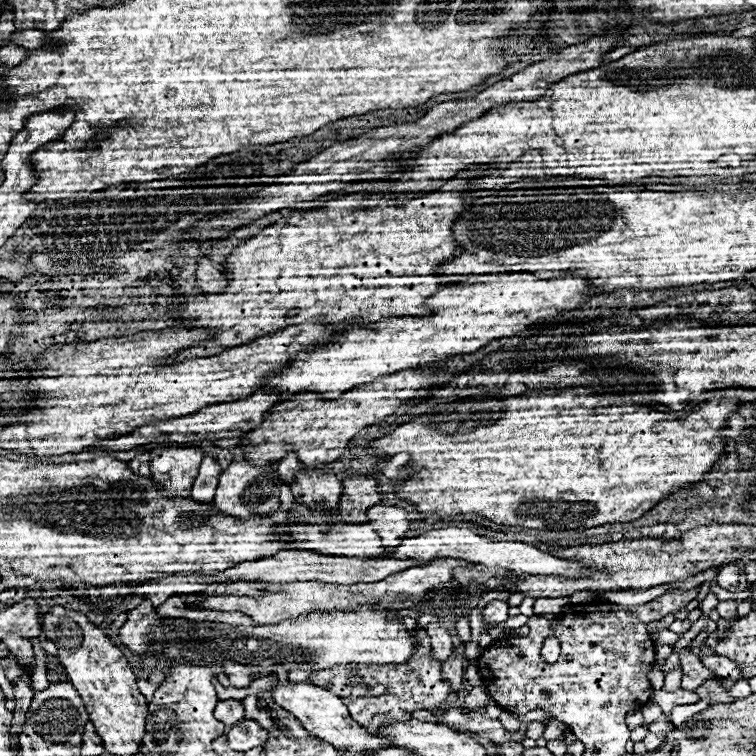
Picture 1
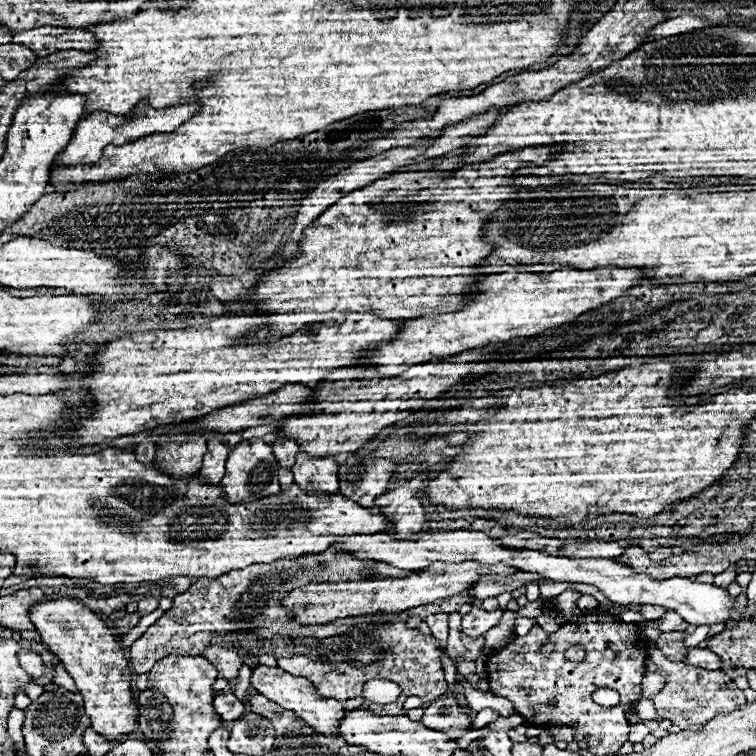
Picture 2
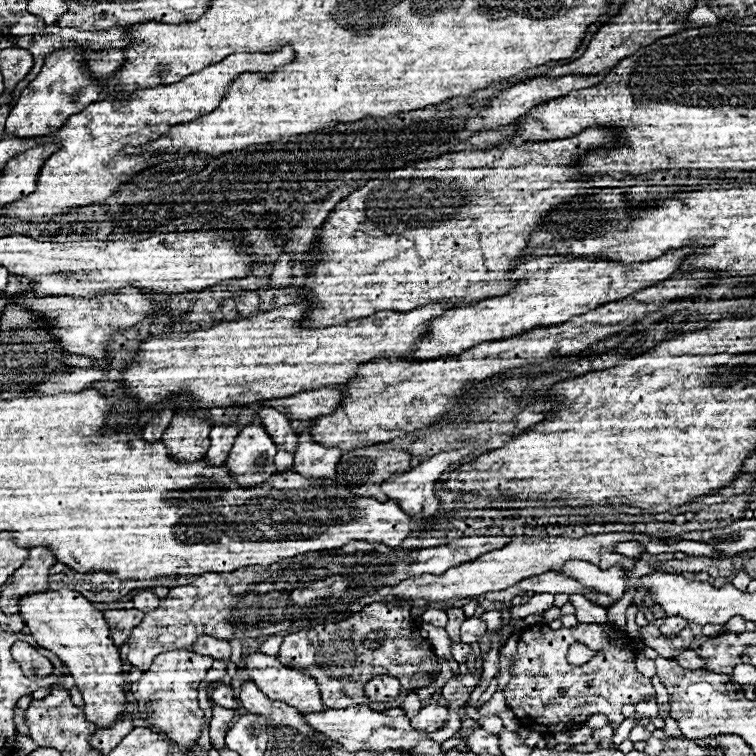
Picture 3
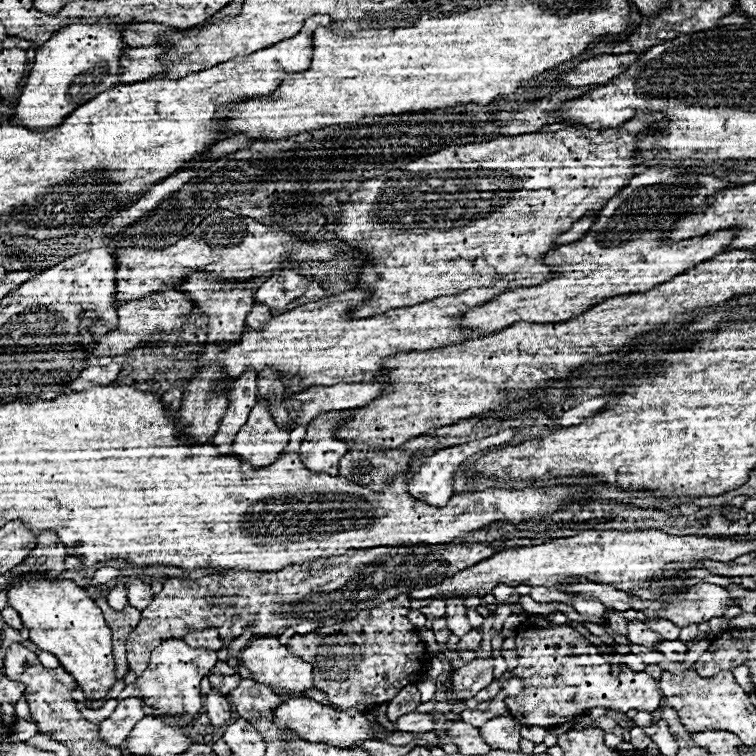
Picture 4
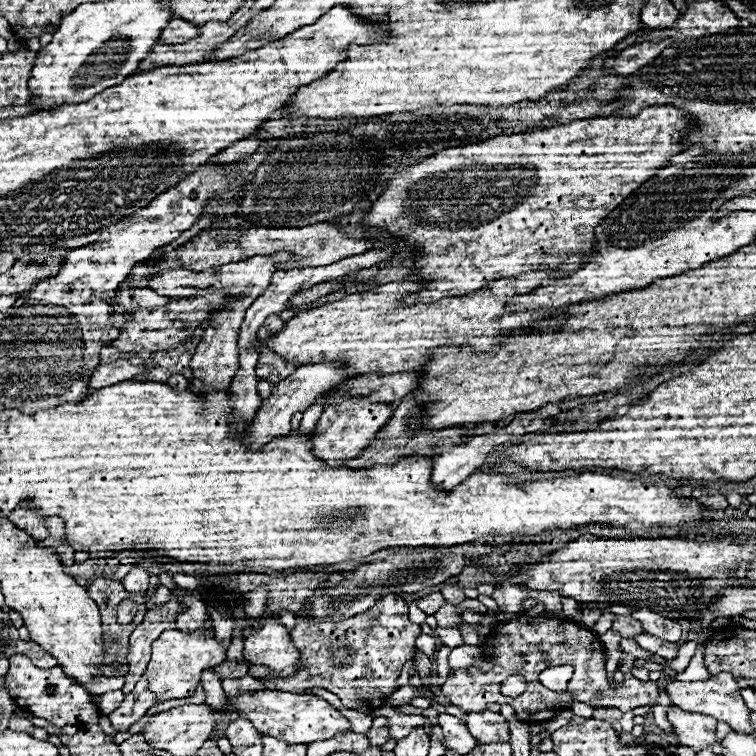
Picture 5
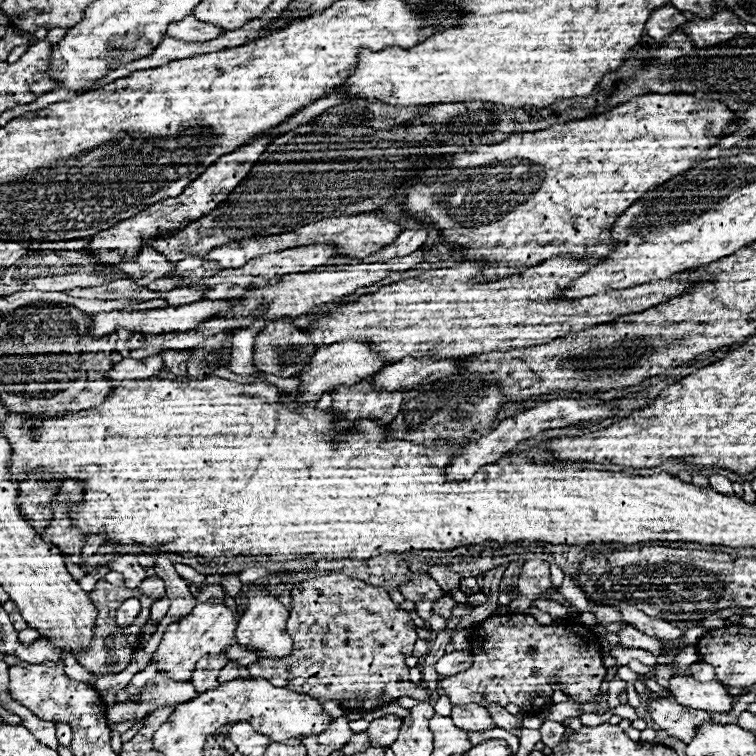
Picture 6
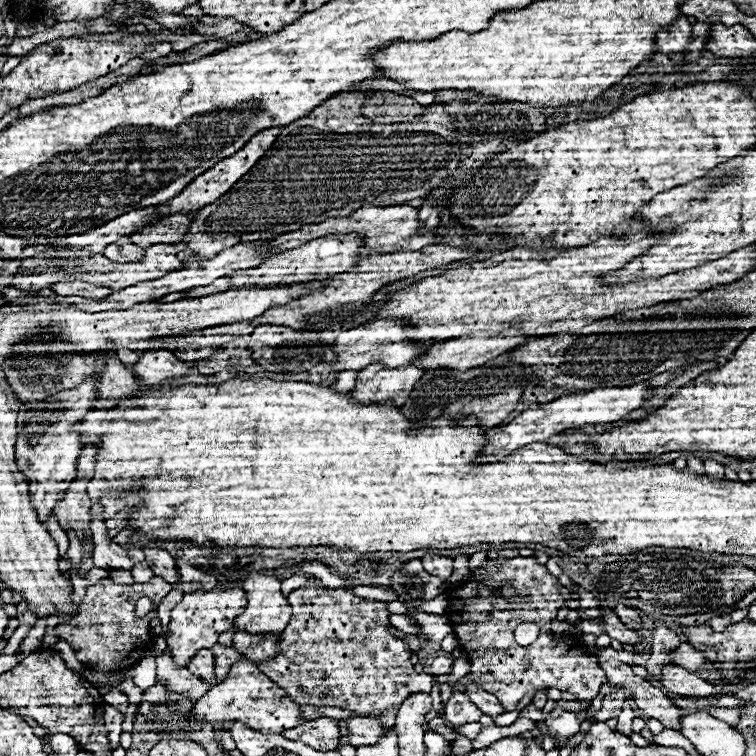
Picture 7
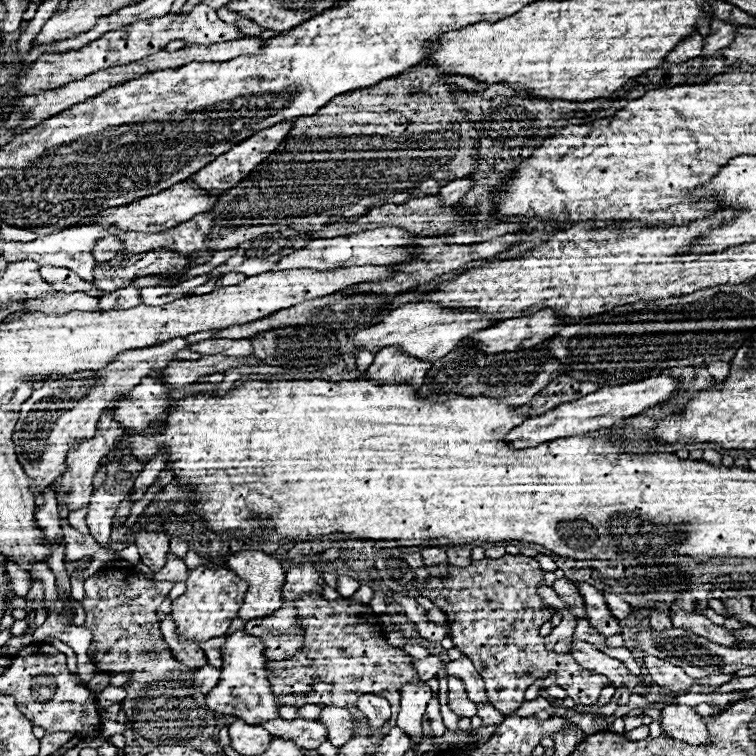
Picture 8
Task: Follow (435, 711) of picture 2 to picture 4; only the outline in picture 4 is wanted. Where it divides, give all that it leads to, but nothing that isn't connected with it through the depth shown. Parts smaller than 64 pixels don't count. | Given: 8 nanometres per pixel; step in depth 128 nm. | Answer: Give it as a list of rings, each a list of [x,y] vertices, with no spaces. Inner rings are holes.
[[[410,712],[404,714],[396,720],[396,726],[400,732],[410,732],[410,734],[424,734],[434,730],[434,714],[420,714],[420,712]]]

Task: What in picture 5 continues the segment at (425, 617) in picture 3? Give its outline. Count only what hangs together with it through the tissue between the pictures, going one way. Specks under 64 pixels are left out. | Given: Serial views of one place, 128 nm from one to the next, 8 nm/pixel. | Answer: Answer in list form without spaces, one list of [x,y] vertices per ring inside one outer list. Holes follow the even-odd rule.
[[[432,592],[432,594],[428,594],[428,596],[416,600],[418,608],[420,608],[424,614],[434,614],[444,602],[446,602],[446,600],[440,596],[440,592]]]

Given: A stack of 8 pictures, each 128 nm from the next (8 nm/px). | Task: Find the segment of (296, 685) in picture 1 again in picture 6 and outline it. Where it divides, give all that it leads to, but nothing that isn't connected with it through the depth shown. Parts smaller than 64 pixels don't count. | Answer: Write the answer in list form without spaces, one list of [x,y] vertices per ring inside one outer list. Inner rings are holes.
[[[252,584],[246,590],[246,610],[238,620],[236,640],[246,648],[258,648],[262,658],[282,658],[292,652],[292,640],[286,634],[288,610],[280,604],[276,596],[264,584]]]

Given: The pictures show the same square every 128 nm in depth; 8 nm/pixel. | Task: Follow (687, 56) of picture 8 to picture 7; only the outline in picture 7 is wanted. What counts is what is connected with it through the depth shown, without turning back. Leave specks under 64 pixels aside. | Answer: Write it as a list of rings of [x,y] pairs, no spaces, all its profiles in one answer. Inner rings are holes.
[[[682,16],[682,20],[674,22],[674,28],[658,32],[658,52],[674,56],[674,54],[686,54],[688,46],[692,42],[692,24]]]

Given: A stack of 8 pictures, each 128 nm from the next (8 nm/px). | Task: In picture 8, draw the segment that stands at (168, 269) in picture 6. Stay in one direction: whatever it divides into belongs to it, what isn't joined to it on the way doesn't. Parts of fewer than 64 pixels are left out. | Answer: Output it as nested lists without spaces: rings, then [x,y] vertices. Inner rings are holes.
[[[104,236],[94,244],[94,258],[96,262],[106,262],[110,260],[110,256],[116,256],[116,252],[122,250],[122,242],[116,236]]]

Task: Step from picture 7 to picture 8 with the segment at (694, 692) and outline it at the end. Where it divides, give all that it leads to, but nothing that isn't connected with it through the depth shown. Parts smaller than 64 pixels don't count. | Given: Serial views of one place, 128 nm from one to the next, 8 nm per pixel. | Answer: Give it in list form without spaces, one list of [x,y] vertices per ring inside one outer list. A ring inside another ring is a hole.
[[[646,656],[644,658],[644,666],[650,674],[650,678],[658,684],[658,686],[664,686],[668,688],[670,692],[678,694],[690,686],[694,686],[694,678],[690,678],[680,666],[674,666],[662,658],[656,658],[656,656]]]

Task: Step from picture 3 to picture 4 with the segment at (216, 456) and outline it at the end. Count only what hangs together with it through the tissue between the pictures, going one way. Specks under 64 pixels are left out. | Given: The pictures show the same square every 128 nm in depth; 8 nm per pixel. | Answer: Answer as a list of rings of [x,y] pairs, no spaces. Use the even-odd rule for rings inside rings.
[[[248,368],[246,372],[242,372],[240,378],[234,380],[234,386],[230,390],[230,406],[220,422],[220,430],[214,436],[214,444],[218,448],[226,448],[222,452],[228,452],[228,446],[234,442],[238,430],[246,424],[254,404],[256,404],[256,372],[254,368]]]

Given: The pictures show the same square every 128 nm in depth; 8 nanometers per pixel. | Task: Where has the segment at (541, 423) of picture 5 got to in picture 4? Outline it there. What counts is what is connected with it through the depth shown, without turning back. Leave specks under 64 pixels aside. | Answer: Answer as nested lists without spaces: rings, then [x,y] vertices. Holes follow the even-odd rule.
[[[508,428],[508,430],[498,432],[496,436],[484,436],[480,440],[472,440],[468,444],[450,446],[450,448],[444,448],[444,450],[434,452],[432,456],[424,456],[424,458],[412,462],[410,468],[414,468],[414,480],[410,484],[410,494],[412,496],[418,496],[418,500],[426,500],[426,504],[430,504],[430,506],[446,506],[446,502],[452,496],[452,488],[454,488],[454,482],[452,480],[454,480],[454,474],[462,466],[462,462],[466,462],[470,456],[478,454],[480,450],[486,450],[486,448],[492,448],[492,446],[502,446],[502,444],[510,442],[514,436],[516,436],[516,428]]]

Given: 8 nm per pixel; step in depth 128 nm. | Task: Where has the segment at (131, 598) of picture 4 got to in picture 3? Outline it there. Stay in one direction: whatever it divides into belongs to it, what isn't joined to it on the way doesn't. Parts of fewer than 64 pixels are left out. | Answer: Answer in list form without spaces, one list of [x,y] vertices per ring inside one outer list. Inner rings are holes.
[[[142,590],[132,600],[134,600],[134,608],[136,610],[142,610],[142,612],[154,610],[158,606],[158,596],[152,590]]]

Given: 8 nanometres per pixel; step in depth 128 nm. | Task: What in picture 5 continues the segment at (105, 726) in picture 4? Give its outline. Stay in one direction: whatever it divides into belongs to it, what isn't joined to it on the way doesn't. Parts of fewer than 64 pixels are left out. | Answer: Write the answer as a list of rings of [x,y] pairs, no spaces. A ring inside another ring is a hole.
[[[144,690],[140,694],[136,692],[130,692],[126,694],[124,702],[108,716],[112,726],[118,730],[118,732],[126,732],[134,722],[138,722],[148,708],[152,708],[156,704],[156,694],[150,692],[150,690]]]

